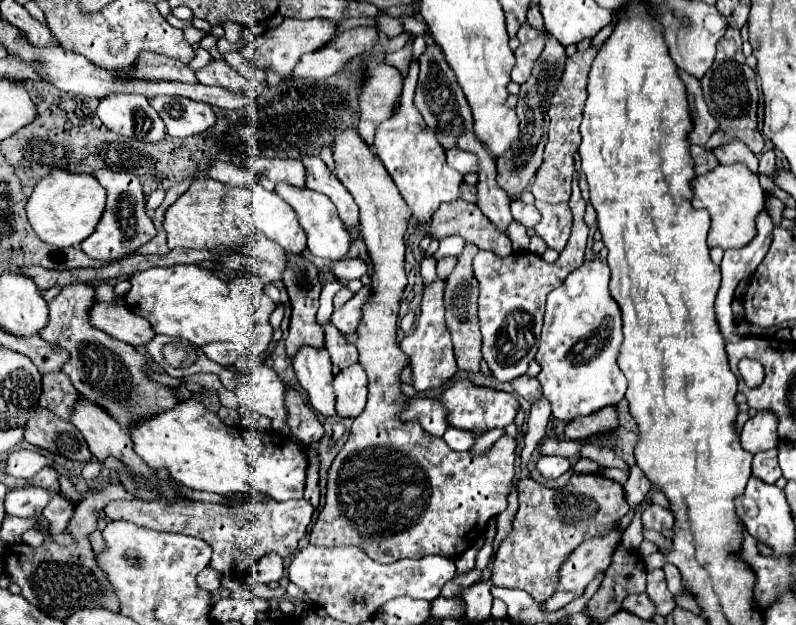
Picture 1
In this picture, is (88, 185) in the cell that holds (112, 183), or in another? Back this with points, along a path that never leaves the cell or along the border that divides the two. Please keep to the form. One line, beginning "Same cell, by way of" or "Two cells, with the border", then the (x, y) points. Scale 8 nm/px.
Two cells, with the border (79, 247), (88, 236), (95, 232), (98, 222), (102, 219), (107, 202), (106, 190), (100, 186), (100, 183), (93, 175)

